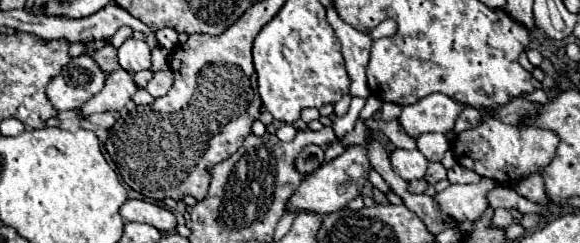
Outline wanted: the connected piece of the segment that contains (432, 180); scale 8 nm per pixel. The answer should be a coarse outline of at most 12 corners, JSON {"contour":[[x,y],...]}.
{"contour":[[429,163],[425,181],[435,185],[437,181],[447,177],[445,167]]}

